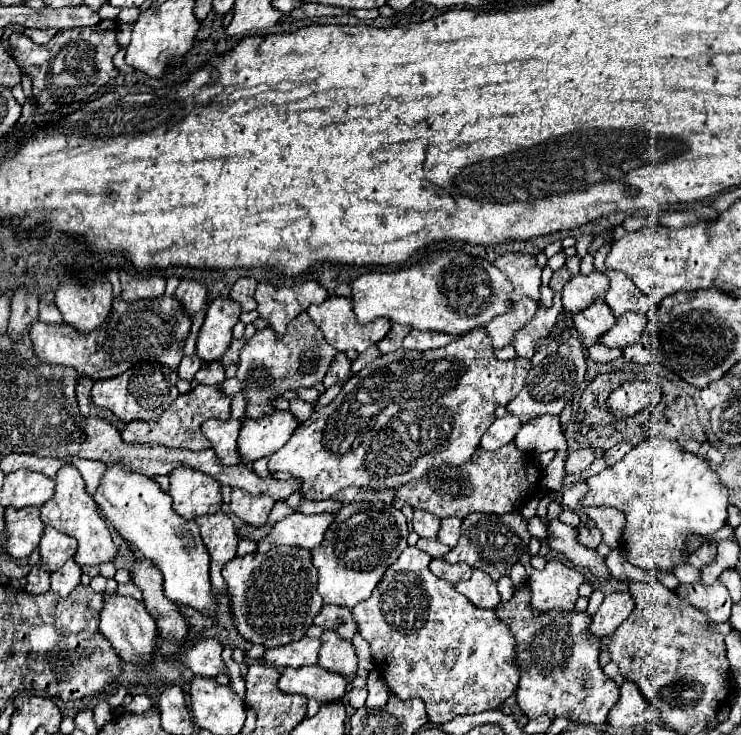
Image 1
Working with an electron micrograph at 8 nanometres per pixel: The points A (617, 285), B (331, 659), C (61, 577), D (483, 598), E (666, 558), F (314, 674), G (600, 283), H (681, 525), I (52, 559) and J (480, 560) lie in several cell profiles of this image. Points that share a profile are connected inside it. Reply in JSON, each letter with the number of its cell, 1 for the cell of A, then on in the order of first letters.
{"A":1,"B":2,"C":3,"D":4,"E":5,"F":6,"G":7,"H":5,"I":8,"J":9}

